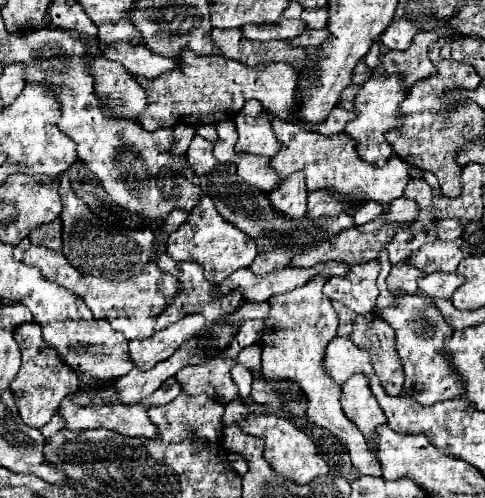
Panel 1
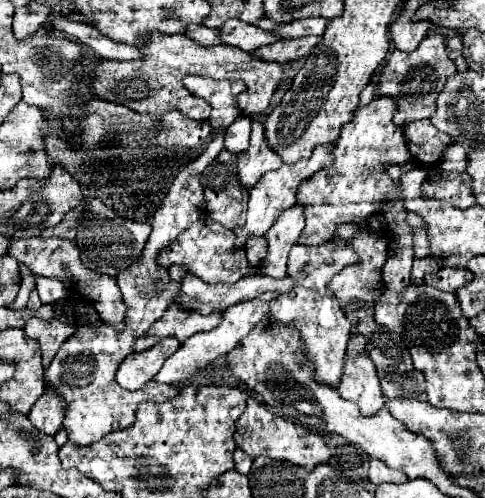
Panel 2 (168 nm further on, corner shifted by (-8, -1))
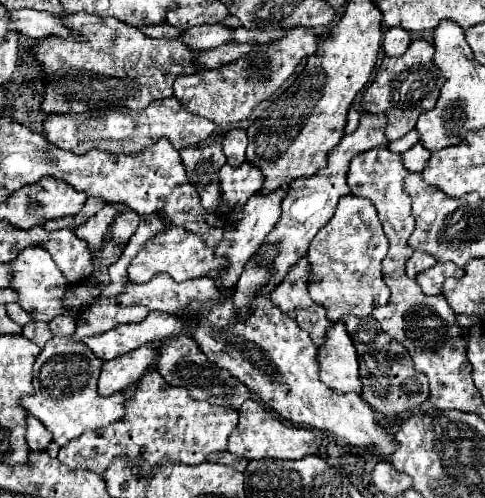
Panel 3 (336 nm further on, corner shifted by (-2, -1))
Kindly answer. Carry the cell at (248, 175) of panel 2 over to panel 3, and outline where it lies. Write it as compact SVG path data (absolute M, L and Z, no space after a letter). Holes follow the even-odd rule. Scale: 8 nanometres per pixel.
M244 161L240 167L224 165L220 169L220 191L224 197L220 213L224 217L232 217L234 213L238 213L248 197L262 189L262 181L264 173L248 161Z

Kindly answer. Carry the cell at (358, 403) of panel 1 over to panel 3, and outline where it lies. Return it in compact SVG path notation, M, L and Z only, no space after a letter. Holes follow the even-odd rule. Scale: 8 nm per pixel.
M342 321L334 323L334 329L326 335L326 345L318 351L320 379L336 393L362 393L358 353L350 341Z

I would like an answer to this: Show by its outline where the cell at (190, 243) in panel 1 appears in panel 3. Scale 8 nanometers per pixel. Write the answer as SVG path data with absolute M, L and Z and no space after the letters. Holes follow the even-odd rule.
M172 225L168 231L162 231L162 235L148 241L146 247L132 259L132 263L128 267L128 277L134 283L146 283L158 273L168 273L174 281L182 283L182 281L188 281L188 279L204 277L207 265L219 266L213 267L216 268L212 271L212 275L214 275L226 263L225 258L216 256L215 249L206 247L206 241L198 233L190 233L186 229Z

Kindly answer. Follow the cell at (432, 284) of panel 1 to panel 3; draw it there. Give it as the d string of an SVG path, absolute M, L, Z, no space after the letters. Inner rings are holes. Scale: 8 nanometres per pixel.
M436 263L432 269L422 271L416 281L422 287L426 295L440 295L442 293L442 283L448 277L462 277L464 271L456 267L454 263Z

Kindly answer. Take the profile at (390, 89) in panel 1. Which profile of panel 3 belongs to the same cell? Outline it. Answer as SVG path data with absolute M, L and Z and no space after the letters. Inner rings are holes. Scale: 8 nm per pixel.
M362 113L360 125L356 127L356 131L350 135L344 135L342 141L328 153L326 169L318 169L312 177L300 177L300 179L294 179L290 183L288 195L282 201L282 217L280 217L278 225L274 227L274 231L270 231L266 237L266 241L278 241L280 243L280 255L278 255L278 261L274 261L274 277L270 279L270 285L266 285L266 289L262 289L262 295L268 295L282 281L282 277L288 273L288 269L298 261L298 257L302 257L308 251L312 237L330 221L338 199L342 195L352 193L350 185L346 181L350 159L356 157L358 153L368 151L368 149L388 145L388 139L384 135L386 123L388 123L386 115Z

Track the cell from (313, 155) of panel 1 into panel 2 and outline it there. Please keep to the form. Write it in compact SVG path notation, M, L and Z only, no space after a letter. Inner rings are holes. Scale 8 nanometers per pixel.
M332 145L324 147L316 147L316 151L312 153L310 159L300 159L294 165L282 165L278 171L268 171L260 183L256 183L256 187L250 191L250 201L248 201L248 217L246 217L246 225L236 227L234 233L238 235L236 239L236 249L244 249L244 243L248 237L262 237L266 235L266 231L272 227L272 221L276 221L276 217L280 217L280 213L284 209L290 209L296 203L296 191L300 187L300 183L310 177L312 173L316 173L316 169L322 169L326 165L330 165L332 161Z

